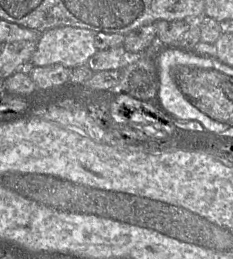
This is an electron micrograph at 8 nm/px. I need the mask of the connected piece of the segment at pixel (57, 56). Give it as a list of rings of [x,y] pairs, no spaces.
[[[63,26],[40,35],[31,57],[35,67],[60,64],[68,68],[85,65],[98,49],[95,32],[85,28]]]

